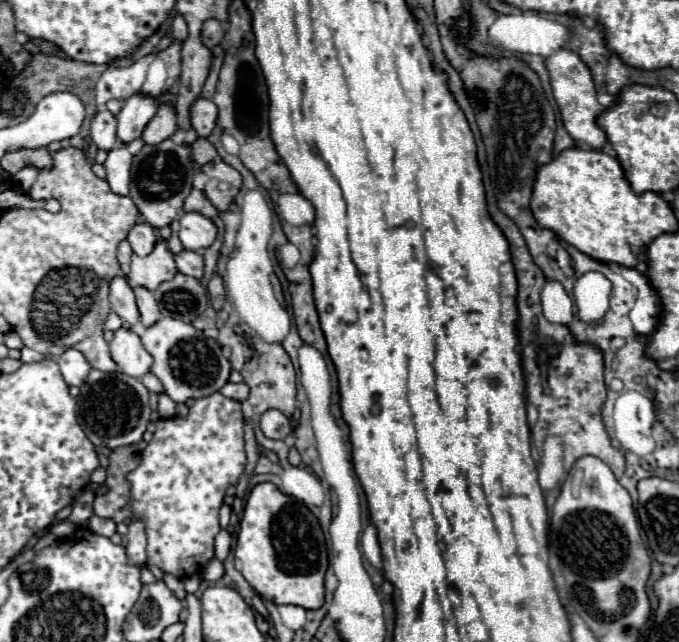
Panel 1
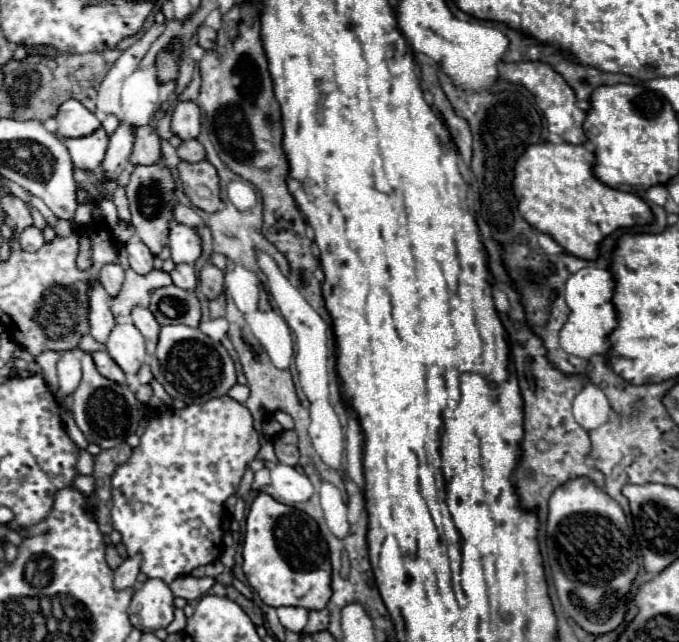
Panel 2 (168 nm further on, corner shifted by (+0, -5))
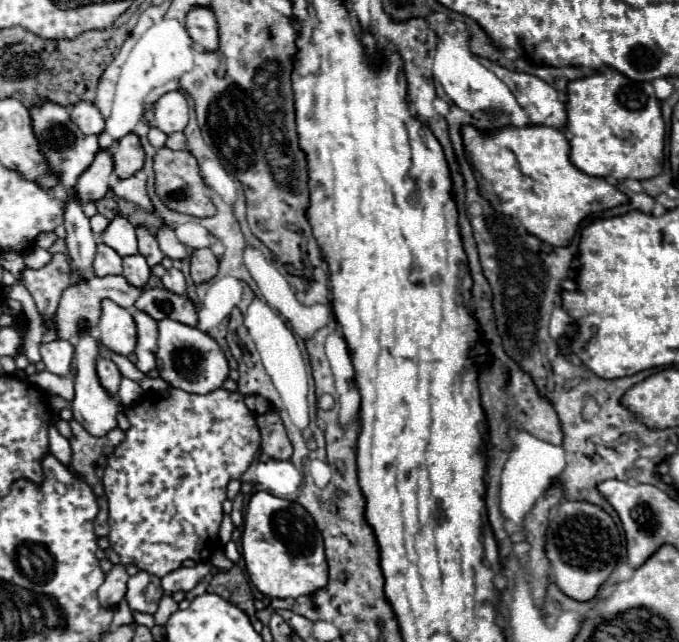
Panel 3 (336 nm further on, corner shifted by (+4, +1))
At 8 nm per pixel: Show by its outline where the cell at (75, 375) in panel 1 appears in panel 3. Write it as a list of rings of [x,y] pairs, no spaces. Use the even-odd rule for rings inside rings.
[[[57,339],[51,343],[43,343],[39,347],[39,353],[41,353],[41,361],[45,363],[45,369],[49,373],[55,373],[61,377],[69,375],[69,367],[73,361],[73,345],[69,341]]]

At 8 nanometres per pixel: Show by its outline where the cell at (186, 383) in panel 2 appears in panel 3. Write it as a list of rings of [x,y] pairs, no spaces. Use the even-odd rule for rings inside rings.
[[[163,319],[159,323],[159,349],[157,349],[157,369],[163,381],[171,387],[183,389],[187,393],[211,393],[223,387],[223,381],[229,375],[229,365],[223,349],[213,337],[199,331],[197,327],[183,325],[173,319]]]

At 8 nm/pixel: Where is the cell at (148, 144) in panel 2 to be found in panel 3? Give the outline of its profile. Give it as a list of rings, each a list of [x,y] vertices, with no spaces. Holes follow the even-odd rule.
[[[129,133],[123,139],[119,139],[111,149],[111,157],[113,157],[113,171],[119,179],[127,179],[133,173],[137,173],[145,161],[139,137]]]

